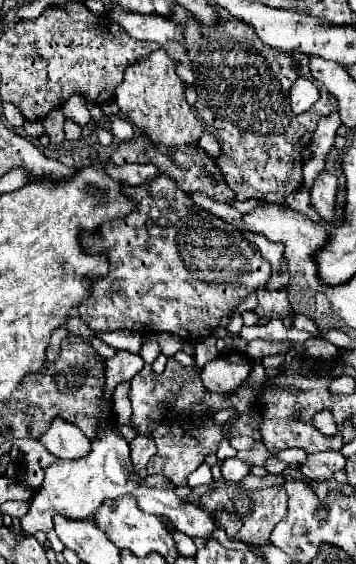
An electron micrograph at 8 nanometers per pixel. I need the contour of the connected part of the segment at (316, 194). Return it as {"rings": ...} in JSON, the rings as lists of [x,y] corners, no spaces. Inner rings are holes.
{"rings":[[[321,171],[315,179],[309,195],[311,195],[311,205],[325,221],[333,221],[335,193],[337,193],[337,177],[331,175],[329,171]]]}

